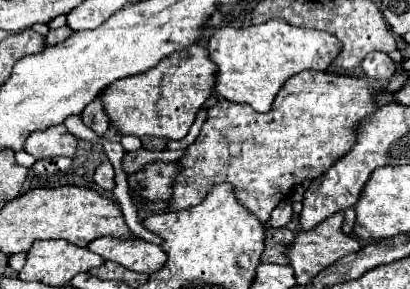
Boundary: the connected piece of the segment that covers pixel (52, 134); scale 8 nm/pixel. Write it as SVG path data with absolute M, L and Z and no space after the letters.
M56 125L44 131L30 133L30 137L24 143L24 151L34 155L36 159L46 159L56 155L74 157L76 145L78 145L78 139L72 133L68 133L64 125Z

